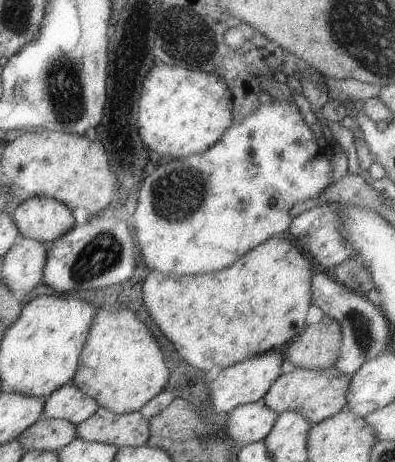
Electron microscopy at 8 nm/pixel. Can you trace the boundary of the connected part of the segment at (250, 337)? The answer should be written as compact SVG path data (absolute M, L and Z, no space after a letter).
M272 236L268 238L264 244L256 246L254 250L246 252L240 260L236 260L232 266L224 268L224 270L218 270L218 272L212 272L212 274L204 274L204 276L170 276L170 274L162 274L162 272L156 272L156 270L148 270L146 272L146 278L144 278L144 284L142 284L142 298L144 298L144 306L150 314L150 318L156 322L156 326L160 328L160 332L172 342L174 348L178 348L178 354L194 368L202 370L204 374L212 368L212 366L220 366L222 370L232 366L232 364L240 364L244 360L252 360L260 354L266 354L266 352L272 352L272 350L278 350L282 344L286 344L288 340L294 340L304 328L304 318L306 318L306 312L308 308L312 306L312 272L314 262L302 252L302 248L298 246L296 240L286 240L284 236Z

